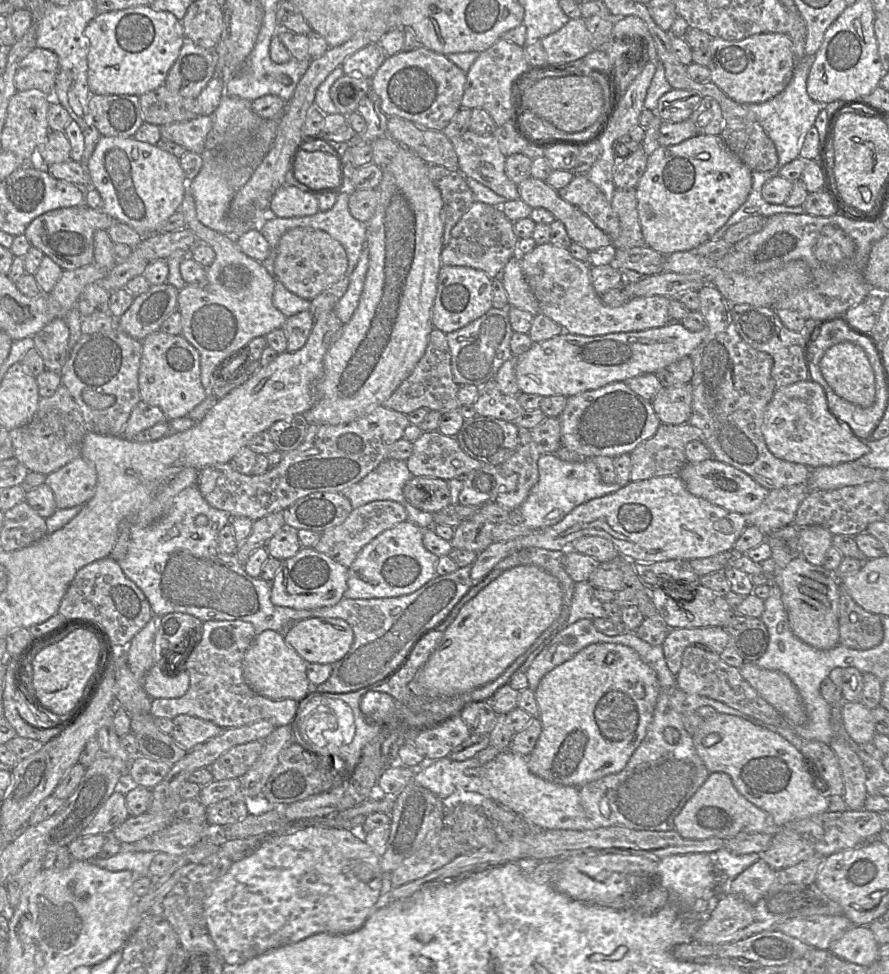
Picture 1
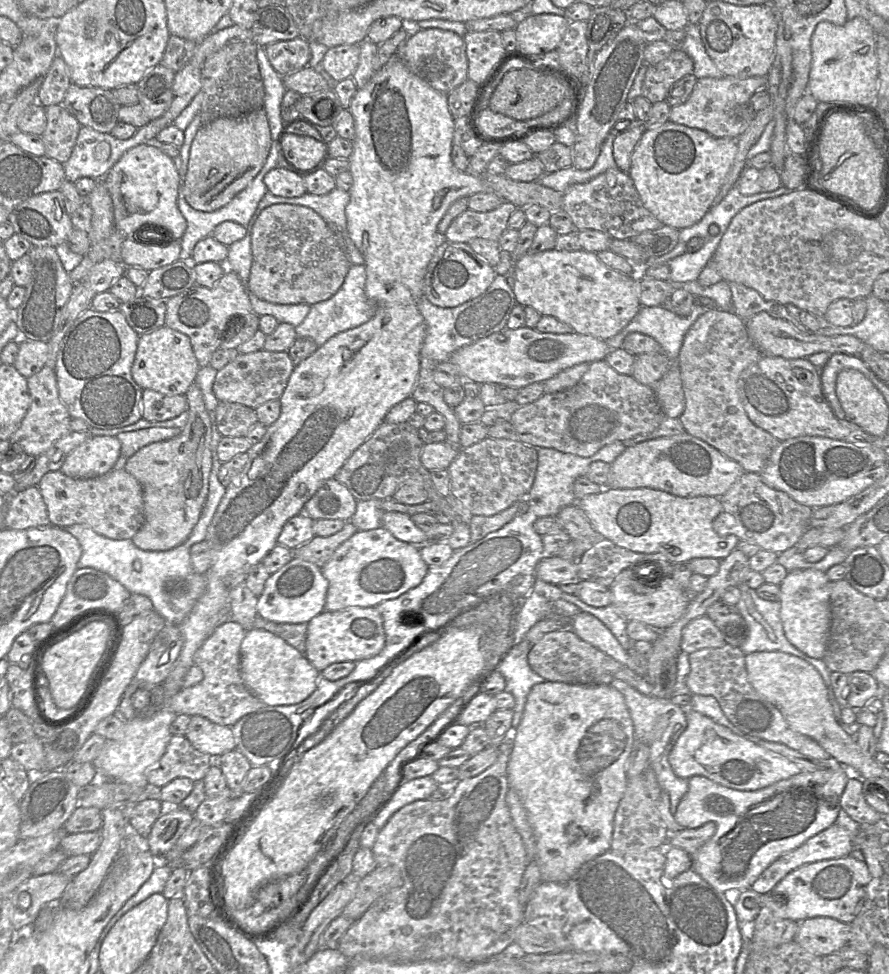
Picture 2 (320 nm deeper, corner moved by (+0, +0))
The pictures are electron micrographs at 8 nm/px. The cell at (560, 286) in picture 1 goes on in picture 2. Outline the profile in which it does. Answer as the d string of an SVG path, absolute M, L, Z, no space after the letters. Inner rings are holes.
M552 249L540 253L526 253L514 263L513 277L512 291L517 304L532 307L542 316L552 316L568 324L574 333L593 336L605 342L622 331L642 306L636 275L625 275L613 270L603 264L596 253L582 249L575 252Z

